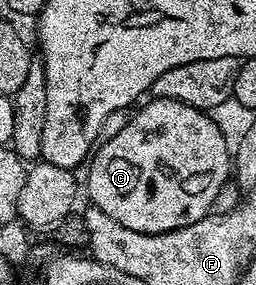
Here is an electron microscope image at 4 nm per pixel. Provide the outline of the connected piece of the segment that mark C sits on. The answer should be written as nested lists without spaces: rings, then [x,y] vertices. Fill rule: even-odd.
[[[151,98],[149,102],[143,102],[137,108],[139,111],[136,113],[134,111],[129,116],[124,129],[120,130],[120,133],[116,137],[93,152],[92,158],[88,163],[90,172],[86,175],[86,183],[84,179],[84,191],[85,194],[86,191],[90,194],[89,202],[93,206],[99,207],[104,213],[108,213],[108,217],[112,217],[112,221],[120,221],[120,225],[128,225],[128,229],[136,229],[136,233],[155,235],[156,233],[175,231],[177,227],[187,227],[196,221],[207,218],[211,214],[214,202],[216,201],[216,193],[220,193],[220,189],[228,182],[232,175],[232,150],[225,143],[224,136],[220,133],[220,129],[217,127],[216,121],[213,120],[210,113],[200,110],[199,107],[184,105],[184,101]]]

